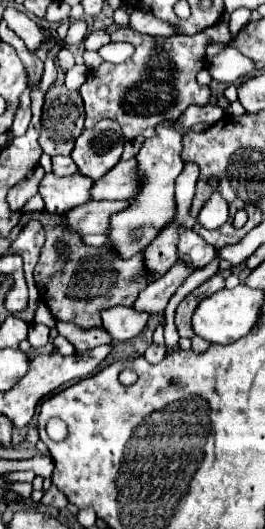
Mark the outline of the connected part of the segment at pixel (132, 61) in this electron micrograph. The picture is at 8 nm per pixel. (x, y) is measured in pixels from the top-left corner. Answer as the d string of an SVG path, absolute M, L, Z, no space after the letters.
M228 19L218 23L214 29L206 29L192 37L172 35L172 37L150 37L142 33L128 33L118 29L112 33L112 41L130 41L136 51L122 65L102 63L98 71L90 71L84 85L80 87L86 123L90 129L100 119L116 119L126 137L136 137L146 127L154 127L166 119L178 119L190 105L206 105L210 99L210 87L196 83L196 73L202 69L204 51L208 43L228 43L232 41Z

